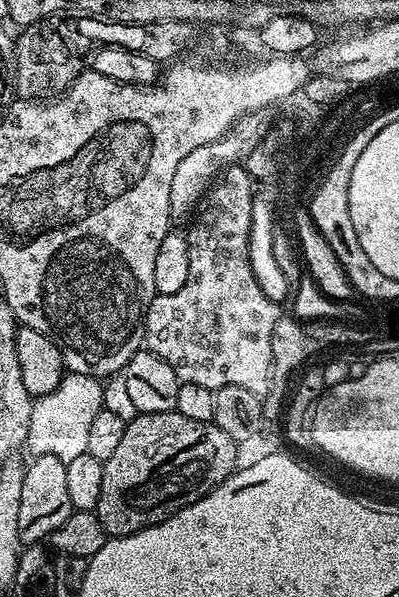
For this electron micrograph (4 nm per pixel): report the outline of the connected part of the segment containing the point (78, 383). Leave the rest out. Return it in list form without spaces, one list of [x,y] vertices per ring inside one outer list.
[[[69,372],[54,392],[36,399],[31,410],[25,445],[30,455],[53,455],[64,462],[70,462],[86,454],[91,423],[103,409],[103,387],[96,375]]]

